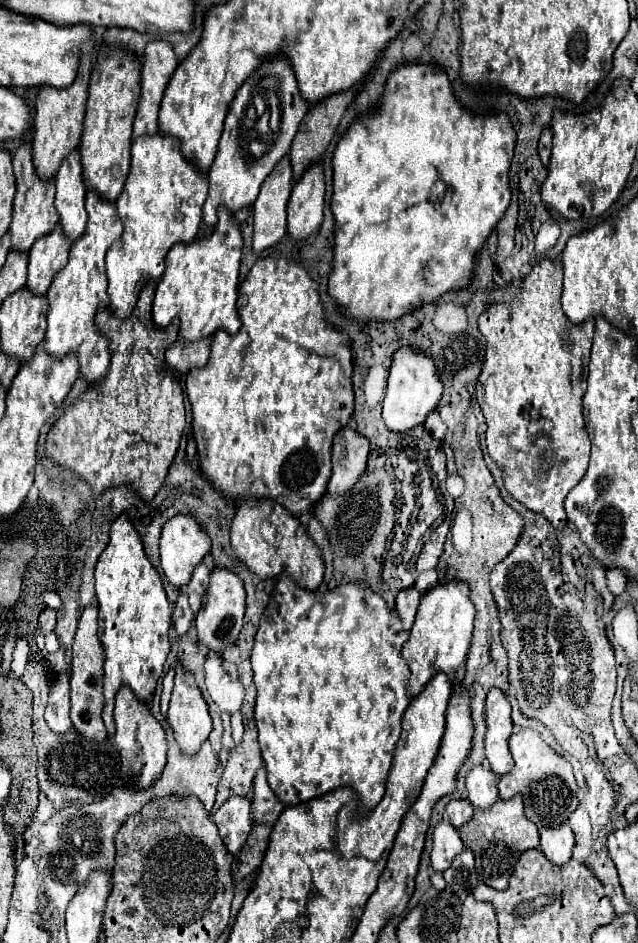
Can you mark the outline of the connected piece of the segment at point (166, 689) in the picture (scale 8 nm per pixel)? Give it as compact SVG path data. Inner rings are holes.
M171 667L163 679L163 693L161 693L161 701L165 701L165 705L169 705L169 697L173 691L173 679L175 679L175 667Z

